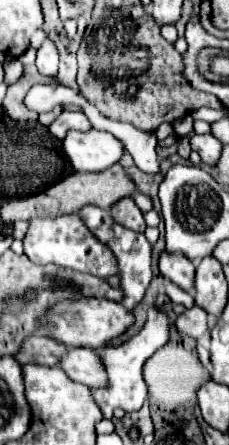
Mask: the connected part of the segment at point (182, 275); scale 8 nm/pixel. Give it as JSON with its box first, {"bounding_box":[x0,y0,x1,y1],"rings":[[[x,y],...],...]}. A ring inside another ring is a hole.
{"bounding_box":[158,252,194,294],"rings":[[[160,252],[160,260],[158,260],[158,268],[160,274],[168,280],[172,280],[174,284],[178,284],[182,290],[192,294],[192,284],[194,284],[194,266],[186,256],[180,256],[180,252]]]}

